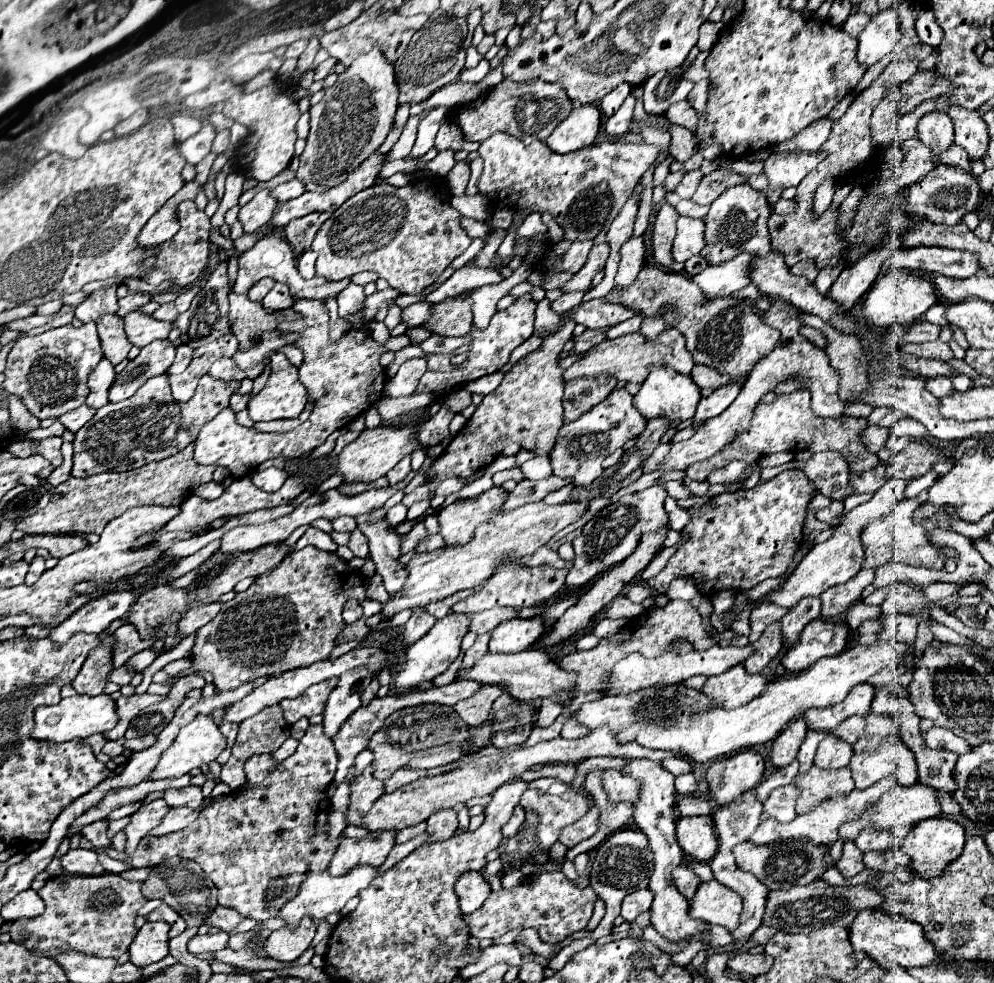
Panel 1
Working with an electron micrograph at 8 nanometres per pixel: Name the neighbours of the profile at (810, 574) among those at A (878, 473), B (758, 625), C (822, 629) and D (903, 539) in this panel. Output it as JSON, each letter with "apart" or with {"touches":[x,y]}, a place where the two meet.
{"A":{"touches":[881,486]},"B":{"touches":[777,604]},"C":"apart","D":{"touches":[861,538]}}

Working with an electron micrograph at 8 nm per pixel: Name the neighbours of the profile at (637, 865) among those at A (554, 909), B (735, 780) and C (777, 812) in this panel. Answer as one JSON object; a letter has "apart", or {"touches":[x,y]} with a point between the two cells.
{"A":{"touches":[593,891]},"B":"apart","C":"apart"}

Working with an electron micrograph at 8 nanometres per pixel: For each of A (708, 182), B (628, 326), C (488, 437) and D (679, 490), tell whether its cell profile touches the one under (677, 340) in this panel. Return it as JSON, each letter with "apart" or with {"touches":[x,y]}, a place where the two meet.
{"A":"apart","B":{"touches":[621,335]},"C":{"touches":[562,377]},"D":"apart"}

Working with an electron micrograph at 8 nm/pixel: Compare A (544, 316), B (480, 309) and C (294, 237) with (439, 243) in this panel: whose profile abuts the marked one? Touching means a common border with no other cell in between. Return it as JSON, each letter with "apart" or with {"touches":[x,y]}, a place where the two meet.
{"A":"apart","B":"apart","C":{"touches":[317,231]}}

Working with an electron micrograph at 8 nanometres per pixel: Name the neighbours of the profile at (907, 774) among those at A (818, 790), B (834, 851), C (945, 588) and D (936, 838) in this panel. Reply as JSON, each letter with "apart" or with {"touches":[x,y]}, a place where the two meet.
{"A":{"touches":[852,777]},"B":{"touches":[907,786]},"C":"apart","D":"apart"}

